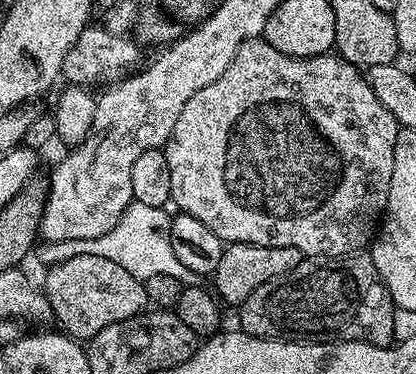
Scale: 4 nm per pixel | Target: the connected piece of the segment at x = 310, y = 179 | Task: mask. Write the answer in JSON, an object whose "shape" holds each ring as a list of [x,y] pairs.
{"shape":[[[262,38],[244,40],[233,62],[229,62],[229,70],[225,70],[225,74],[217,78],[217,82],[209,82],[209,86],[197,90],[197,94],[193,94],[193,98],[185,102],[181,114],[177,114],[177,122],[163,148],[169,162],[171,200],[179,212],[205,222],[205,226],[209,226],[209,230],[213,230],[213,234],[220,236],[227,244],[293,246],[301,250],[307,258],[350,256],[372,243],[377,225],[387,207],[389,182],[393,178],[393,150],[397,146],[400,127],[393,114],[389,114],[389,110],[381,106],[377,94],[373,94],[373,90],[367,85],[366,75],[342,56],[286,56],[281,54],[281,50],[273,50],[273,46],[269,46]]]}

